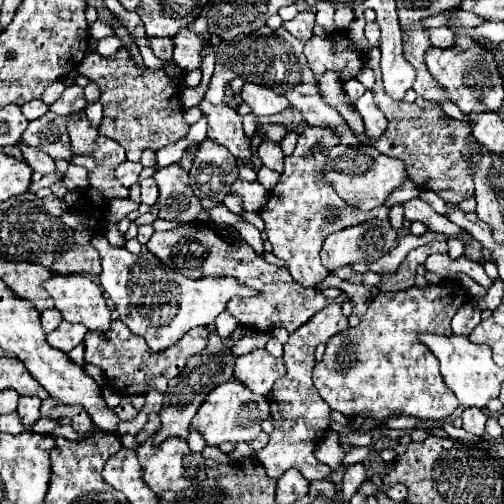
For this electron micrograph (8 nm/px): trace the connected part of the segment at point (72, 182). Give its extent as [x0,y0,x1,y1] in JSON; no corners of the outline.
[62,164,88,191]

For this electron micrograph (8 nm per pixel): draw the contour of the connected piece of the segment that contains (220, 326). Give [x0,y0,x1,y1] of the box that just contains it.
[215,310,237,342]

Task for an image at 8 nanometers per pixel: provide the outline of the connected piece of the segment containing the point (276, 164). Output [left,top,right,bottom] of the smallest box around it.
[257,140,285,172]

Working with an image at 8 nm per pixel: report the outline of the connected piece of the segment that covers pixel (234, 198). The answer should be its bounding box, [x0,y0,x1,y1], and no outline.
[223,194,245,216]

